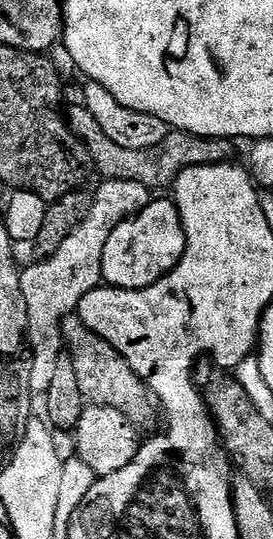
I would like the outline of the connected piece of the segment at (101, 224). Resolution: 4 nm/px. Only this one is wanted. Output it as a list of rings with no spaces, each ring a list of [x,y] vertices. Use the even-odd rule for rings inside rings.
[[[125,179],[116,181],[104,180],[103,186],[99,190],[94,190],[93,207],[89,215],[57,247],[57,251],[52,257],[45,257],[36,260],[36,265],[24,268],[21,272],[21,295],[25,295],[27,304],[27,331],[29,334],[29,356],[31,358],[31,391],[35,395],[45,395],[49,391],[49,383],[53,380],[53,371],[57,371],[57,359],[64,356],[65,346],[63,343],[63,320],[72,316],[78,310],[81,299],[89,295],[89,291],[100,288],[103,281],[103,256],[105,255],[105,243],[109,243],[109,235],[121,222],[126,221],[128,217],[135,216],[153,199],[152,190],[146,189],[141,183],[129,183]]]

